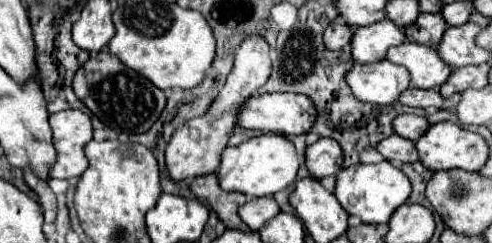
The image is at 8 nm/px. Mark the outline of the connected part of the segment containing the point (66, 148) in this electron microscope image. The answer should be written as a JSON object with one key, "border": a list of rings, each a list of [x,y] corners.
{"border":[[[59,111],[49,117],[49,125],[53,129],[53,145],[57,151],[57,161],[55,167],[51,167],[51,177],[79,177],[89,165],[83,147],[93,139],[91,119],[83,111]]]}

